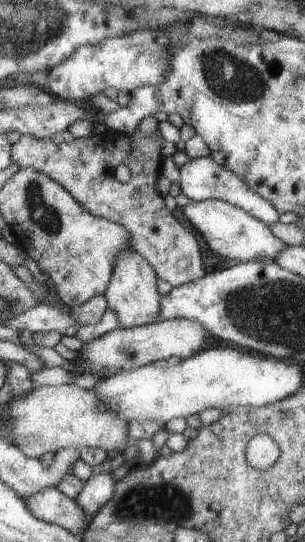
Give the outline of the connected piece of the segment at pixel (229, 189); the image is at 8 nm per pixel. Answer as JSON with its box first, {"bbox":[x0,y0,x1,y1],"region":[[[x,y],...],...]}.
{"bbox":[177,157,278,226],"region":[[[210,157],[189,158],[184,165],[178,167],[179,179],[177,181],[181,193],[186,195],[188,199],[195,202],[201,202],[205,199],[222,200],[234,207],[240,208],[250,217],[265,223],[267,226],[277,222],[278,213],[274,211],[274,207],[270,203],[266,203],[262,197],[258,197],[256,193],[252,193],[248,189],[248,185],[234,173],[226,171],[224,167],[216,165]]]}

